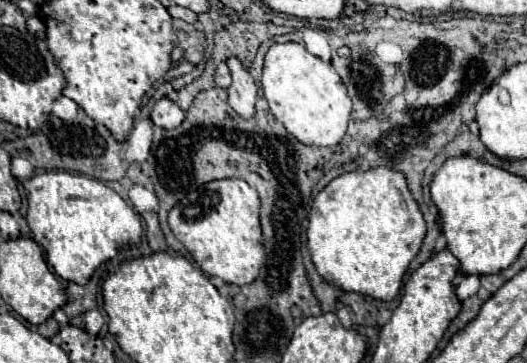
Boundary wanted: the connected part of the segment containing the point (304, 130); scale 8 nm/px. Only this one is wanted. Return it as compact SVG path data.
M298 42L272 44L264 56L264 98L284 128L308 146L336 146L348 128L352 100L332 64L322 62Z

